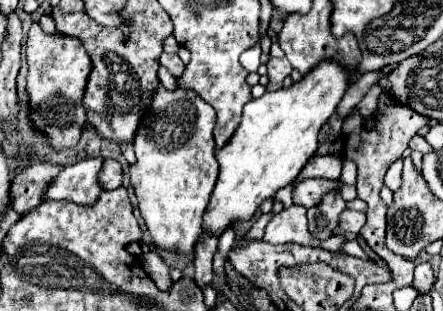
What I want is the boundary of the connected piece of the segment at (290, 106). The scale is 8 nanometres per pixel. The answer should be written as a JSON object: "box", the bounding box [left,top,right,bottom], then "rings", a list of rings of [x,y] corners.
{"box":[197,63,347,243],"rings":[[[319,63],[311,75],[303,77],[289,89],[265,93],[259,99],[251,99],[243,107],[243,117],[231,139],[217,151],[221,165],[211,201],[203,215],[203,233],[197,243],[205,237],[221,237],[231,225],[249,221],[259,205],[273,199],[275,193],[297,179],[305,163],[317,151],[319,129],[335,113],[337,103],[347,91],[347,75],[335,67],[335,63]]]}

